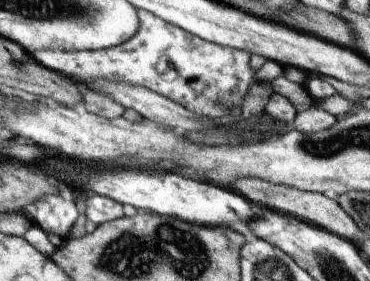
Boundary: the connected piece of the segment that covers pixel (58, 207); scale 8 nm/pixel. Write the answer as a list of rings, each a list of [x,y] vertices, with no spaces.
[[[59,193],[38,197],[28,210],[27,218],[59,244],[68,236],[68,229],[78,217],[80,205],[64,200]]]

